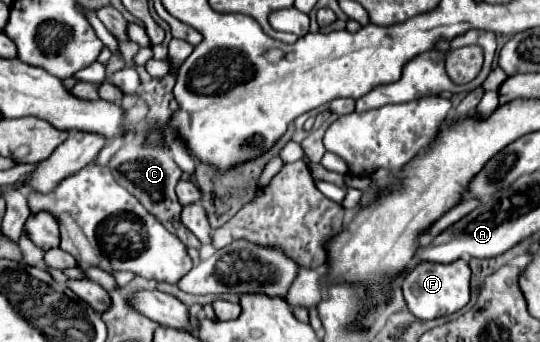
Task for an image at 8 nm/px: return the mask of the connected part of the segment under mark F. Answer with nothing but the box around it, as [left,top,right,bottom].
[403,260,471,320]

